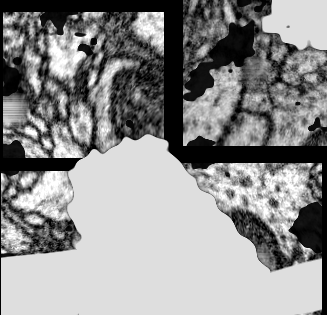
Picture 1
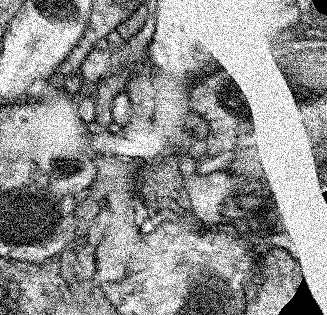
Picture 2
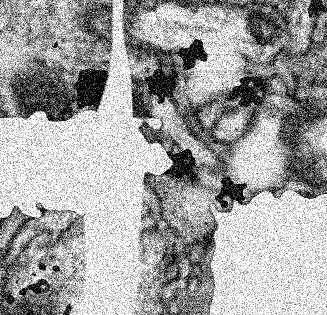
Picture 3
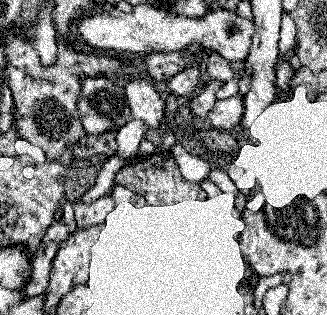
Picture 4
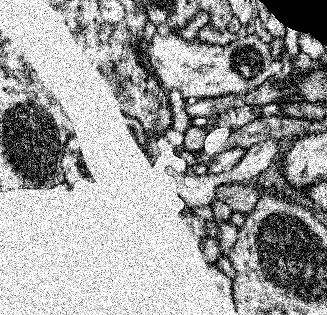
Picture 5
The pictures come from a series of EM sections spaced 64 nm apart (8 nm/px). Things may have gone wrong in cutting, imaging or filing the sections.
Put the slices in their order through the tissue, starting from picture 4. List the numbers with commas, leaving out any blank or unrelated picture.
4, 3, 5, 2, 1

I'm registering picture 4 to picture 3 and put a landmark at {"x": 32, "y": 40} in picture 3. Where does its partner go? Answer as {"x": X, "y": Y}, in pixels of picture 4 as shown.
{"x": 44, "y": 63}

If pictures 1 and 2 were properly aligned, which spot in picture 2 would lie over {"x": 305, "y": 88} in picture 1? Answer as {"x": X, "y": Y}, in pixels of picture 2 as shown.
{"x": 128, "y": 266}

